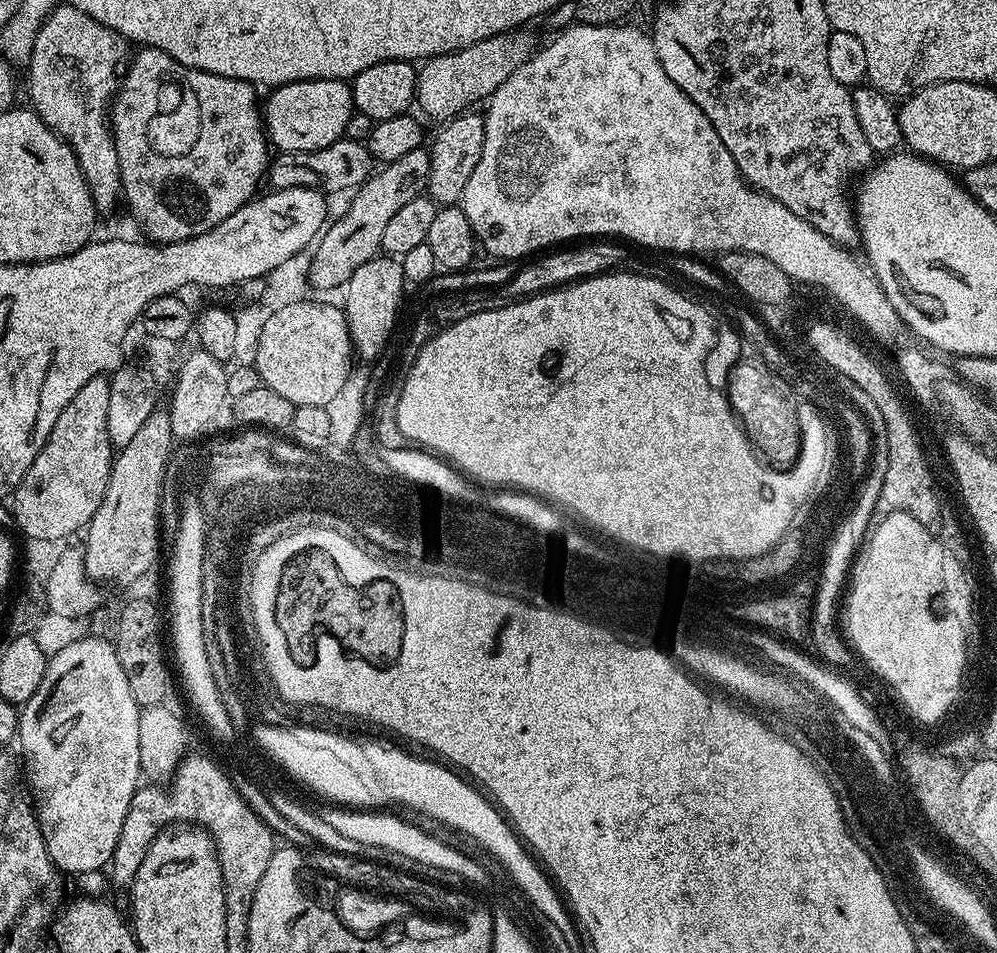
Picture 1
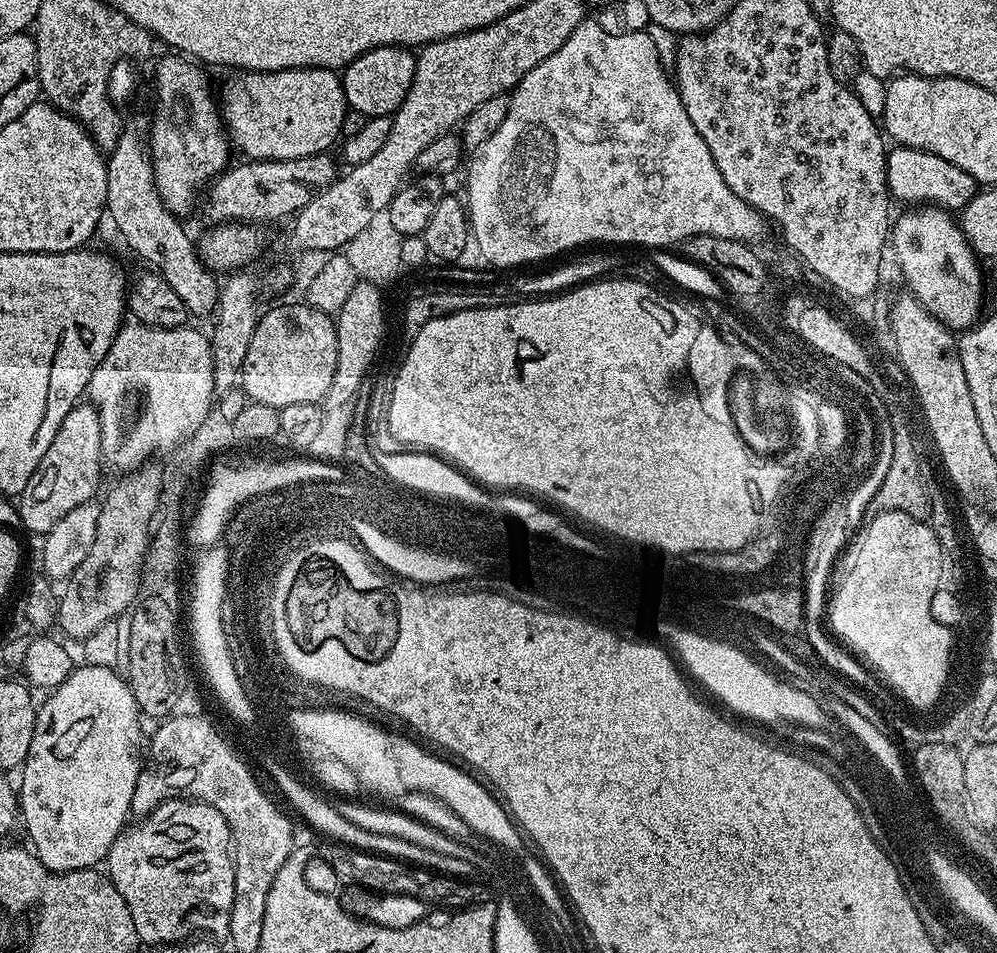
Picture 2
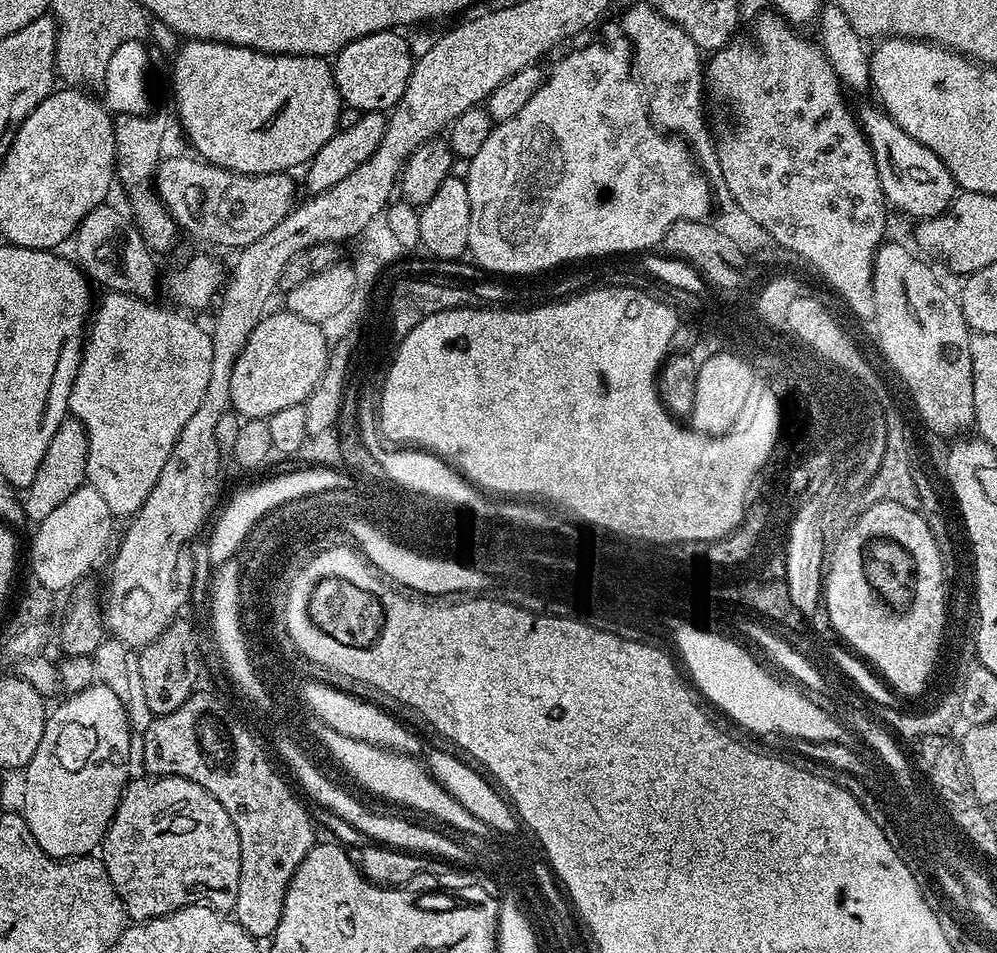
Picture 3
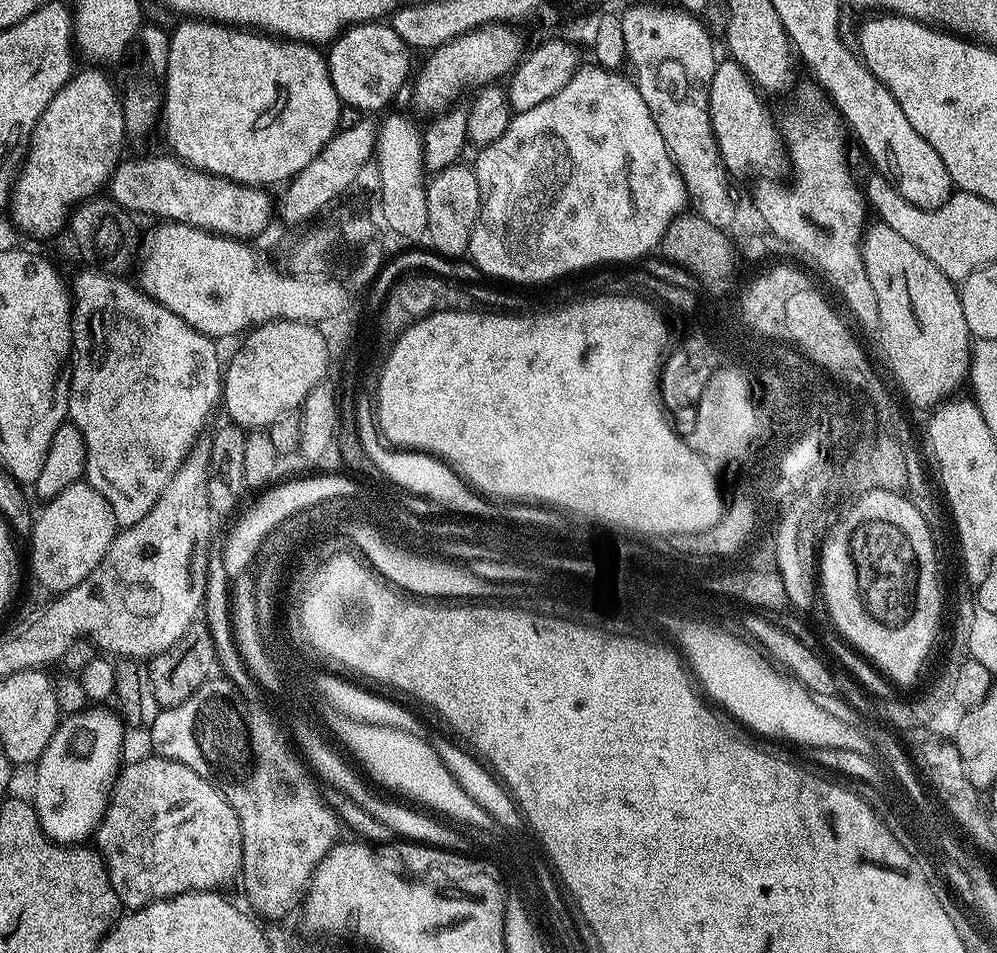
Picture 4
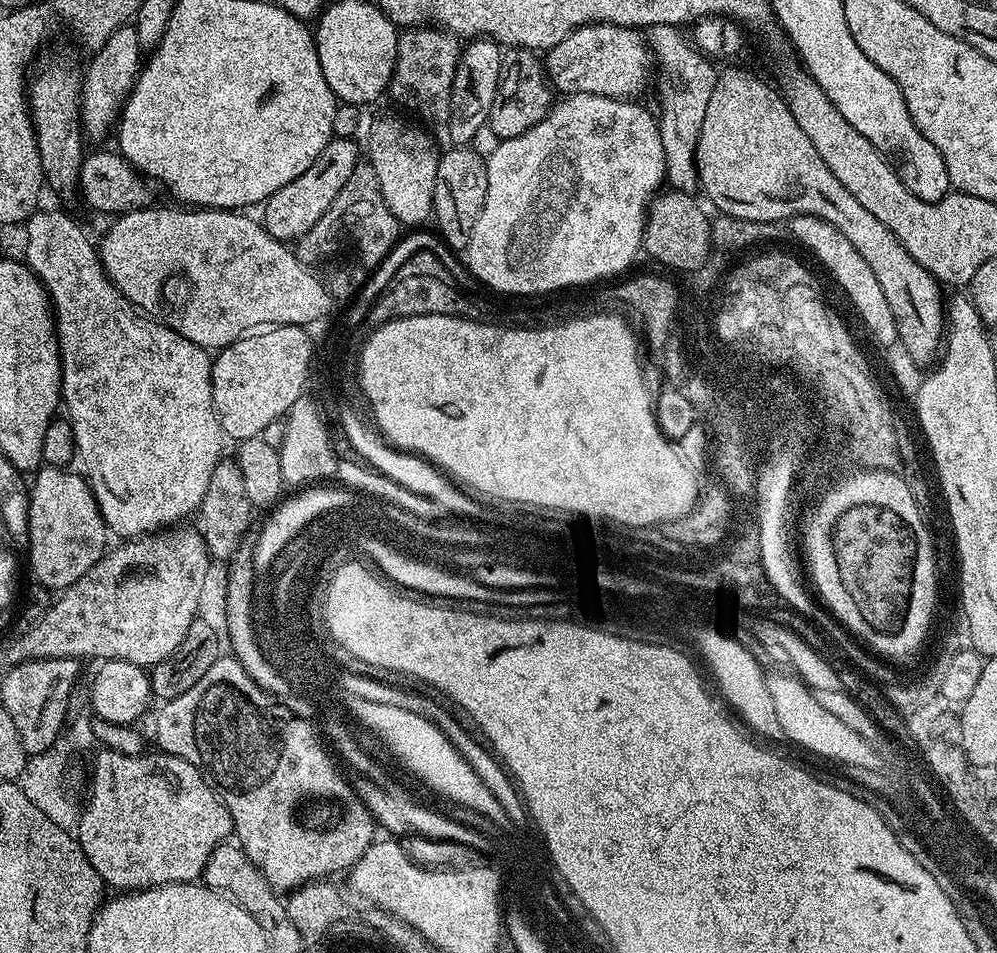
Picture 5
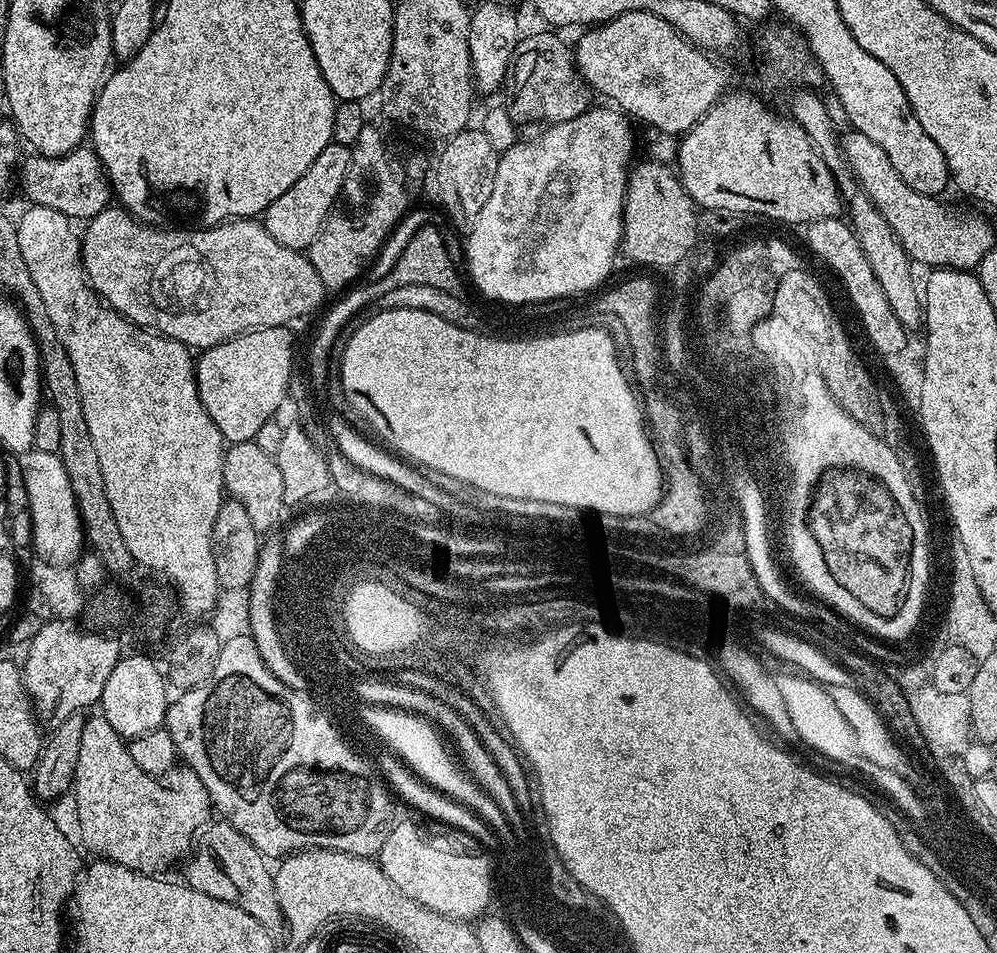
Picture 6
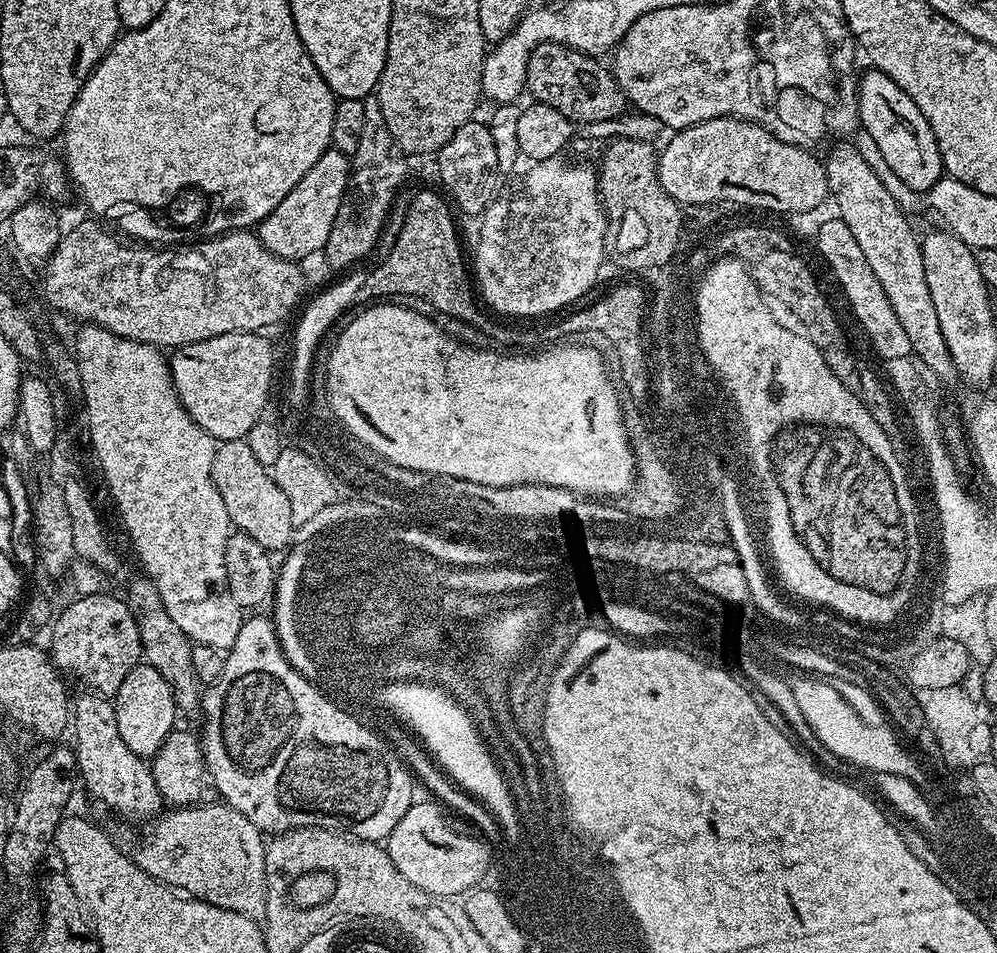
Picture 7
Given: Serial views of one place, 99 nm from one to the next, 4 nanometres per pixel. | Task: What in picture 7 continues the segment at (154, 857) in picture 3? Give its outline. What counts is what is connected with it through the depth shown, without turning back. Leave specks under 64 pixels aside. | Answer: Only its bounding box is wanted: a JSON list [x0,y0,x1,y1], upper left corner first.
[70,690,162,822]

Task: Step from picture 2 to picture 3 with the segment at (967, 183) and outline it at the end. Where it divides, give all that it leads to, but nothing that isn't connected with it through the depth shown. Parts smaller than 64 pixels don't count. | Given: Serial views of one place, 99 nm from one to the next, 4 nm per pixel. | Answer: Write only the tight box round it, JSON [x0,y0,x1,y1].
[858,107,958,218]

